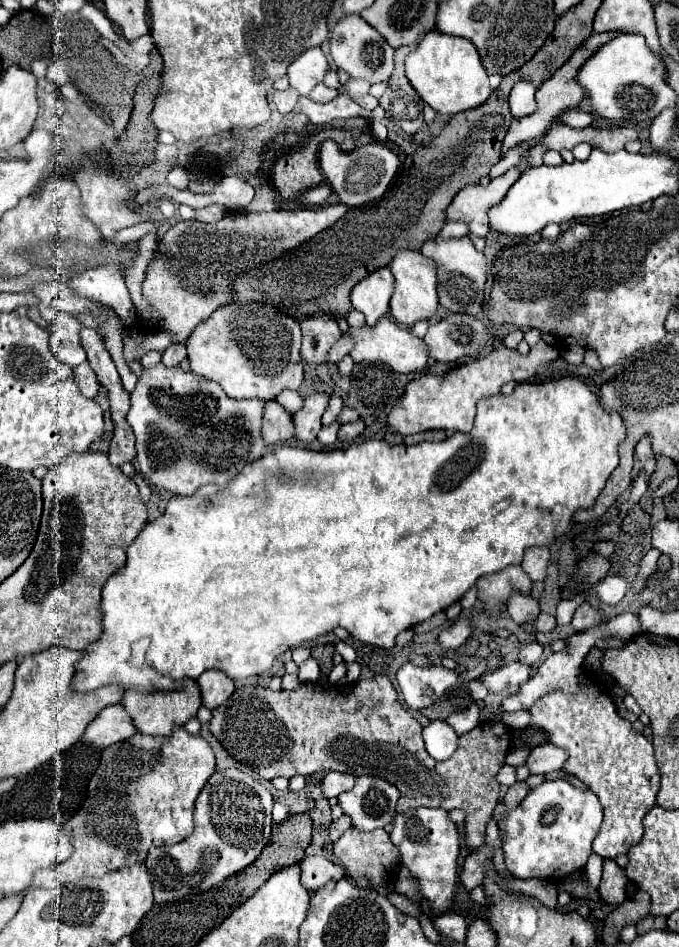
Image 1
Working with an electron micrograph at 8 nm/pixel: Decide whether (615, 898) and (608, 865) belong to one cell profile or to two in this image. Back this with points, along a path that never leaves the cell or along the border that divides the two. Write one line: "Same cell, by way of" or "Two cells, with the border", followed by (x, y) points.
Same cell, by way of (609, 891)

